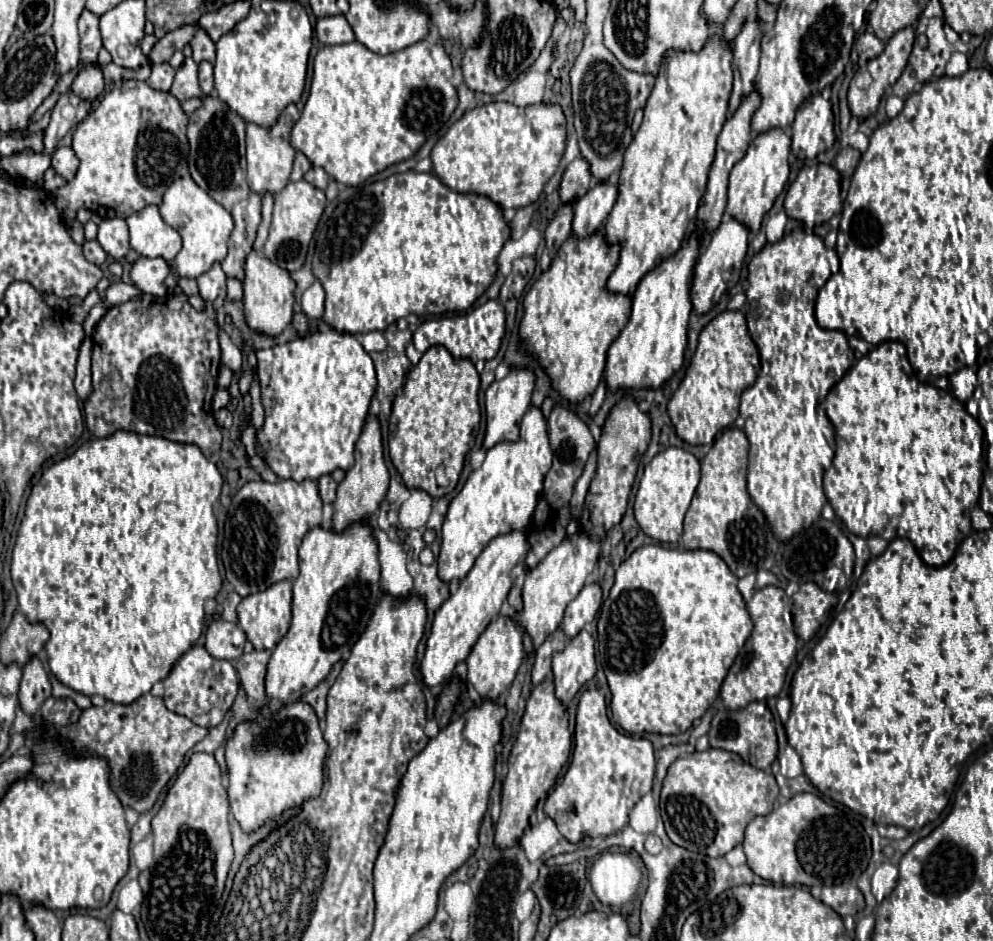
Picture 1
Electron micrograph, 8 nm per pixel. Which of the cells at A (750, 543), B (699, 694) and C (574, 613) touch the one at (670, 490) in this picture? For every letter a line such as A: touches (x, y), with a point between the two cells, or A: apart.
A: touches (687, 510)
B: touches (666, 544)
C: apart

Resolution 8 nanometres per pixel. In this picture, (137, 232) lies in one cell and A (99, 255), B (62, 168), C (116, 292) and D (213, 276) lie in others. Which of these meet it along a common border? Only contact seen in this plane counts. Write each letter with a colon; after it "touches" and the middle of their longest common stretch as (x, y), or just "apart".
A: apart
B: apart
C: apart
D: apart

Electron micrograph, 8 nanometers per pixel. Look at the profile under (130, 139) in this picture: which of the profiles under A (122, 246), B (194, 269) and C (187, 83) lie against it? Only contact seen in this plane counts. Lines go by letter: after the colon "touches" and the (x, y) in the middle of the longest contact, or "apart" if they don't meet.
A: touches (115, 216)
B: touches (169, 186)
C: touches (174, 97)

